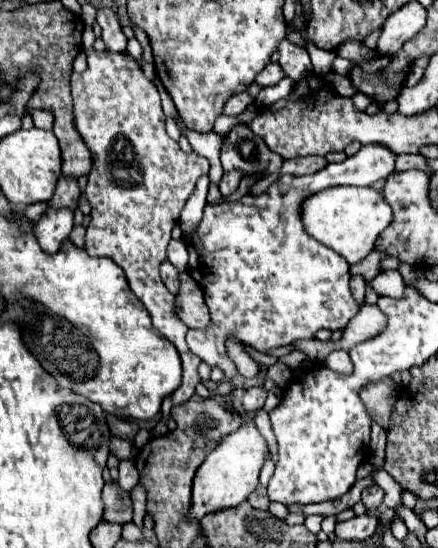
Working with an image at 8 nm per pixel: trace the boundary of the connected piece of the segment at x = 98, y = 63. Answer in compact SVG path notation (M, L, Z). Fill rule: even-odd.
M85 27L83 31L83 51L87 53L89 67L83 73L71 75L71 95L73 95L73 125L85 145L89 147L93 155L93 169L89 173L87 183L87 199L91 203L91 223L85 231L85 251L91 257L109 257L113 259L125 273L131 291L137 295L137 299L145 305L153 319L153 327L165 335L181 357L183 377L179 389L162 402L161 420L154 428L154 436L166 435L169 429L166 421L171 409L189 401L189 397L195 393L195 385L199 383L197 367L201 359L193 353L189 353L189 347L185 343L187 325L181 325L175 315L175 295L167 291L167 287L161 281L159 265L165 259L167 243L171 241L171 229L179 221L181 209L185 207L185 201L195 189L195 183L201 175L209 173L209 161L197 153L183 153L179 143L173 141L165 131L165 115L161 109L161 99L157 93L157 87L143 75L143 69L129 61L127 53L111 53L111 51L95 51L93 49L93 29Z

